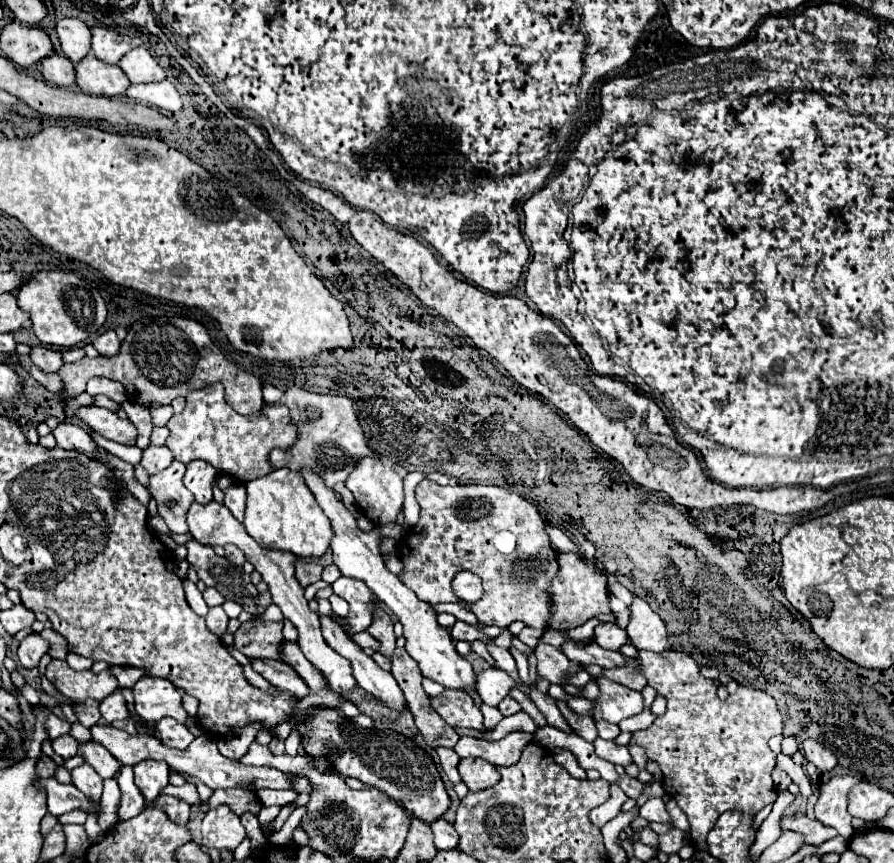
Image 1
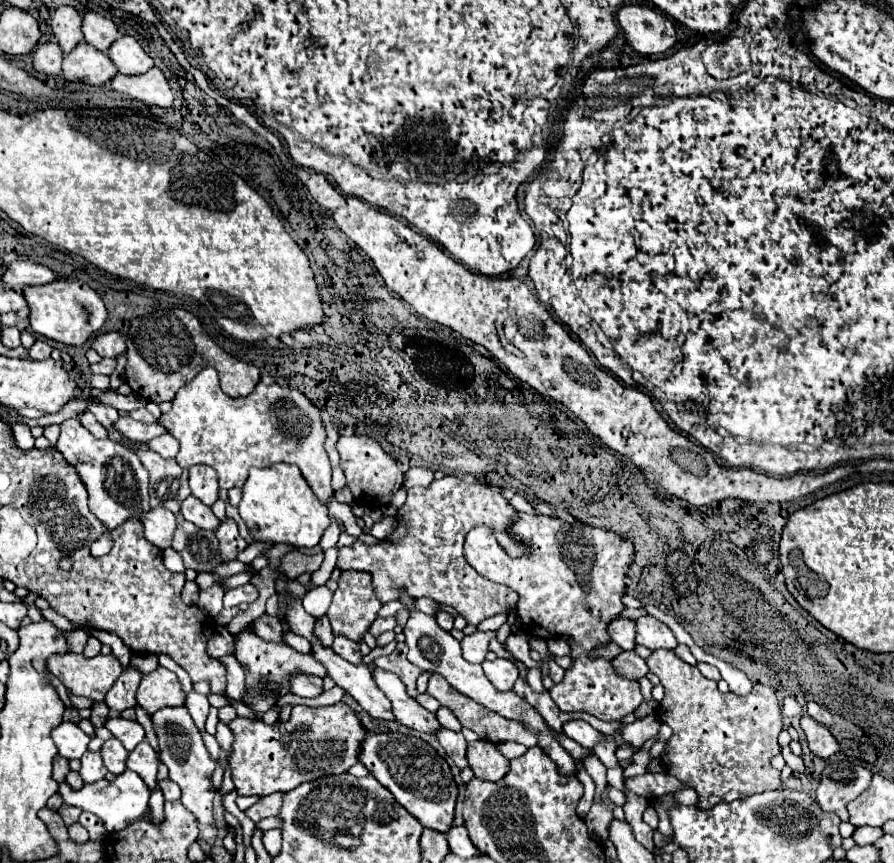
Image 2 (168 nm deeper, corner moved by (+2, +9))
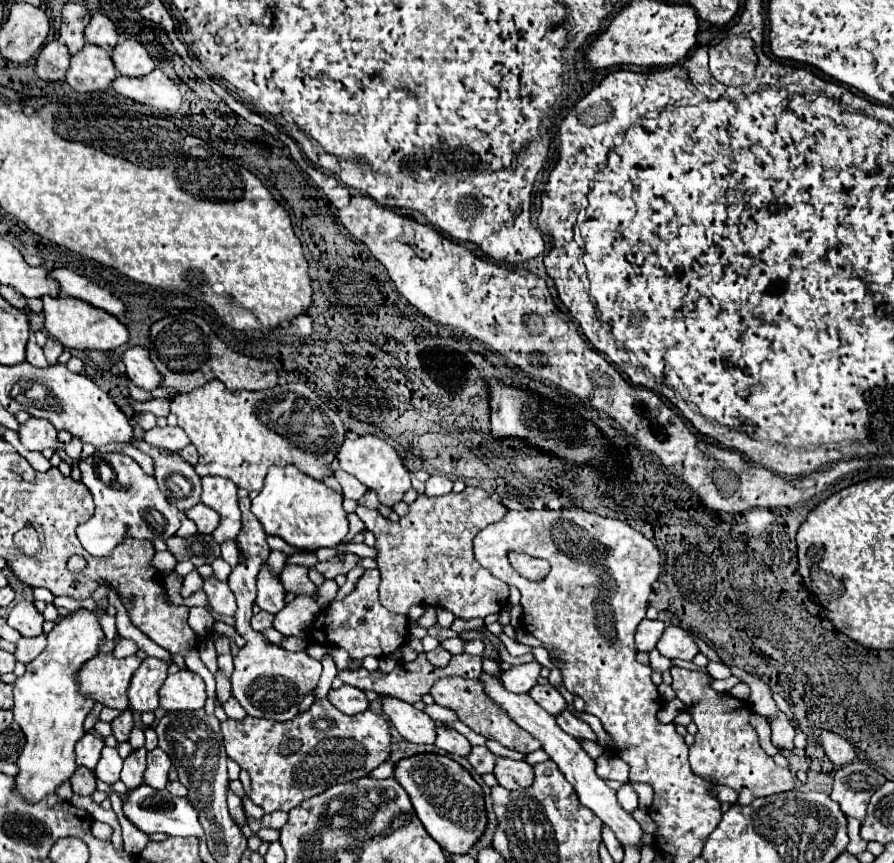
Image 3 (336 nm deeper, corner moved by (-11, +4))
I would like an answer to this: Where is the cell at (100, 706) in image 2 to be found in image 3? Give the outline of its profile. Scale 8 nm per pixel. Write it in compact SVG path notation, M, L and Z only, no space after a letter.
M130 709L122 711L122 715L116 717L116 719L112 721L114 737L116 737L120 743L122 743L122 741L128 741L132 727L134 727L134 721L132 721L132 713L130 713Z

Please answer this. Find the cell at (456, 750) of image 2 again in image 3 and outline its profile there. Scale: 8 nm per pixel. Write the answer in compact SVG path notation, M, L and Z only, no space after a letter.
M484 745L482 747L472 747L472 753L470 753L468 761L478 775L484 775L484 773L492 773L492 769L496 765L496 755L492 751L488 751Z

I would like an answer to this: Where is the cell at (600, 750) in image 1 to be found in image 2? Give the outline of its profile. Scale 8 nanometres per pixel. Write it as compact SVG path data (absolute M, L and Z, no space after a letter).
M571 720L571 722L563 724L563 732L589 750L593 750L595 744L605 740L605 734L601 734L599 730L595 730L591 724L587 724L583 720Z

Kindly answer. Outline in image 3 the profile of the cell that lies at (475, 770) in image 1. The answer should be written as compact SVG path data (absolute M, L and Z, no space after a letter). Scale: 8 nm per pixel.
M496 759L494 775L506 789L526 789L534 783L534 771L526 761L514 761L514 759Z

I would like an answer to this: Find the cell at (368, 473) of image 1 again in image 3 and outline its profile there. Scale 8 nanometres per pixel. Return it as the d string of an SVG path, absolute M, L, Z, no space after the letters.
M372 435L356 437L356 439L346 437L340 451L336 453L336 459L340 461L340 469L354 475L366 487L374 489L380 497L380 503L386 505L386 507L394 507L396 503L400 503L402 495L412 487L408 469L404 467L402 459L394 451L394 447L388 445L384 439L378 439L378 437L372 437Z

